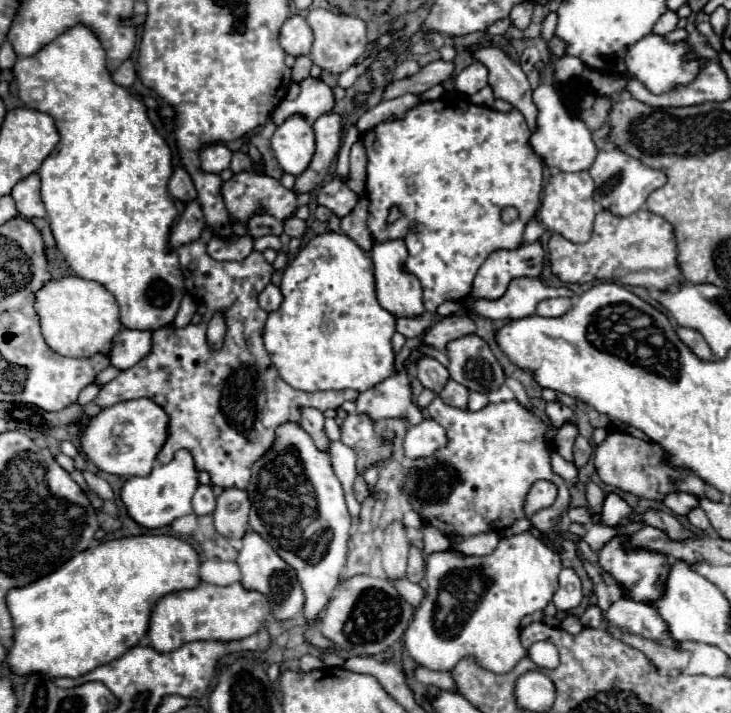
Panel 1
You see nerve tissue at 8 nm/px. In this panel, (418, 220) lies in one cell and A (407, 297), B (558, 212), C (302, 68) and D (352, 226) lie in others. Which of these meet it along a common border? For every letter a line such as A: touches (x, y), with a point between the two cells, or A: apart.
A: touches (413, 275)
B: touches (535, 212)
C: apart
D: touches (366, 220)

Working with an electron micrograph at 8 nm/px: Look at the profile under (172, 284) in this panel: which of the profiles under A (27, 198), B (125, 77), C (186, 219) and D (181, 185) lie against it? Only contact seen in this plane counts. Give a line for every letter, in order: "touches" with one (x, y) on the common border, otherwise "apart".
A: touches (40, 194)
B: touches (117, 83)
C: touches (169, 234)
D: touches (167, 185)

